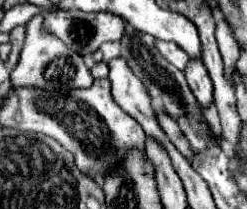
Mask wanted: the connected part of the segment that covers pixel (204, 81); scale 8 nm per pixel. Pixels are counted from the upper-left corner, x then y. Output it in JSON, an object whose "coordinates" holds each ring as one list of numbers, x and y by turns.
{"coordinates":[[191,63,187,65,187,71,185,71,185,77,187,77,187,83,195,95,195,99,199,101,199,105,203,109,211,107,213,103,213,83,207,75,207,69,203,67,203,63]]}

